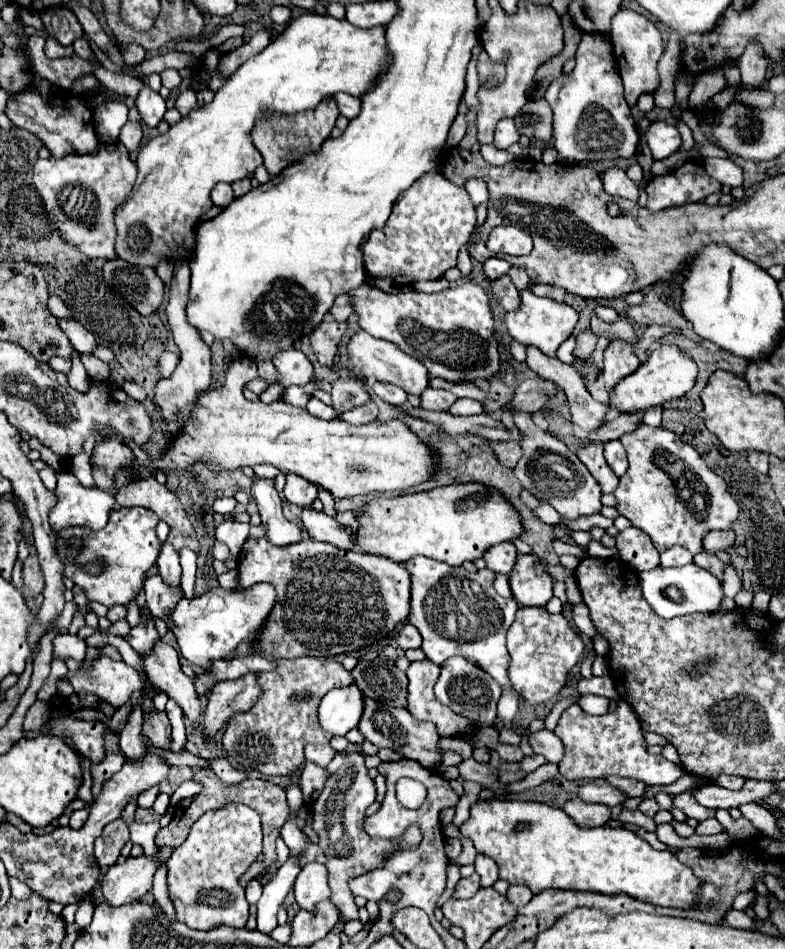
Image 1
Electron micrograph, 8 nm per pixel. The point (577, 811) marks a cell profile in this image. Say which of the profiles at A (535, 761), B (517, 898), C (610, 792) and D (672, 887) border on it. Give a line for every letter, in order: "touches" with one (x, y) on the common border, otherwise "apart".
A: apart
B: apart
C: touches (592, 802)
D: touches (578, 824)

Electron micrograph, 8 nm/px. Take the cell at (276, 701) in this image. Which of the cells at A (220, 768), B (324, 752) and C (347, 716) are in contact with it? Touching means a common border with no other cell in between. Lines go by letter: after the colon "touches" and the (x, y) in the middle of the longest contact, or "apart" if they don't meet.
A: touches (233, 762)
B: touches (311, 743)
C: touches (319, 706)

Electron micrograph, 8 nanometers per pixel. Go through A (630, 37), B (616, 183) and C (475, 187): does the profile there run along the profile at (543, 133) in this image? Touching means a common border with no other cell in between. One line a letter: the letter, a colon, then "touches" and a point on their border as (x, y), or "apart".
A: apart
B: apart
C: apart

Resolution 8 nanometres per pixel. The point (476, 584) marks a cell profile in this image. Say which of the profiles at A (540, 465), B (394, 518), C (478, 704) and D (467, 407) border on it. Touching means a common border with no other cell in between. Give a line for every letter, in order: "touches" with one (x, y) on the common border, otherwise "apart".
A: apart
B: touches (432, 558)
C: touches (485, 672)
D: apart

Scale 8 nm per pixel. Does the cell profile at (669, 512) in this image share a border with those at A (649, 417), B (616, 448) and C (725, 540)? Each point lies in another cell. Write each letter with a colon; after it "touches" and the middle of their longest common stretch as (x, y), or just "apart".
A: touches (650, 424)
B: touches (626, 458)
C: touches (711, 530)

